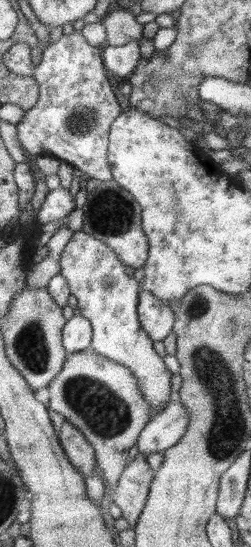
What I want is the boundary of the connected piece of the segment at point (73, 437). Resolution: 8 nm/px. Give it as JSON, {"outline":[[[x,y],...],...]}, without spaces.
{"outline":[[[64,421],[60,429],[59,441],[70,464],[84,477],[97,475],[94,468],[97,466],[95,452],[90,443],[84,438],[74,424]]]}

